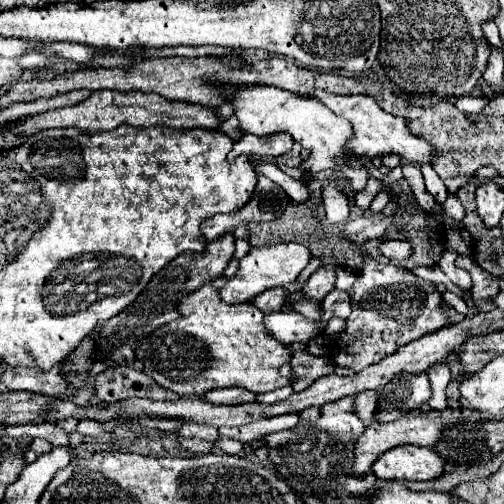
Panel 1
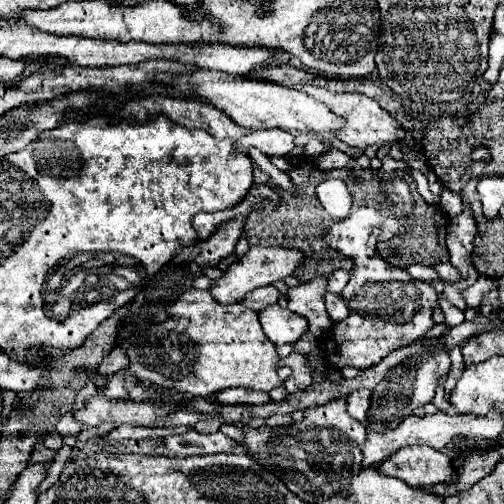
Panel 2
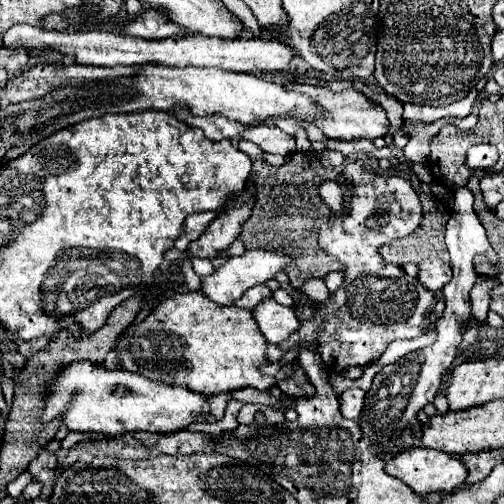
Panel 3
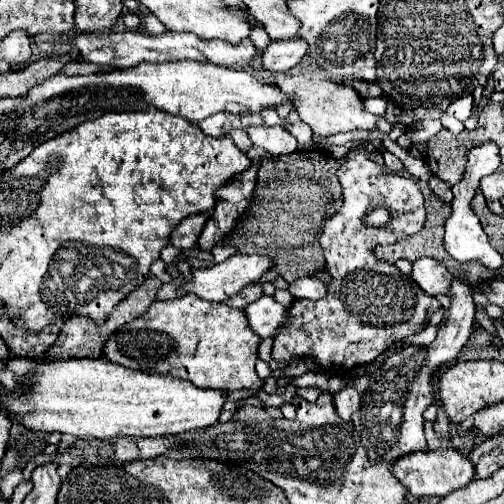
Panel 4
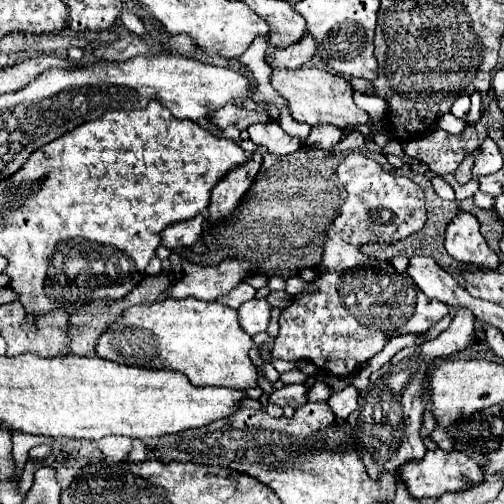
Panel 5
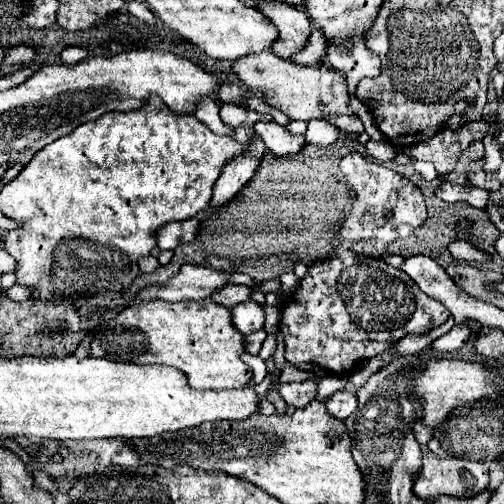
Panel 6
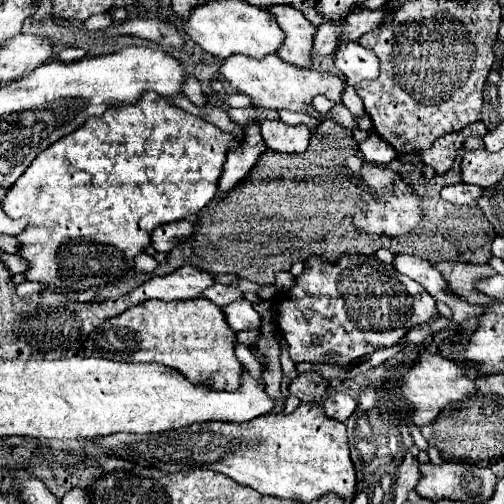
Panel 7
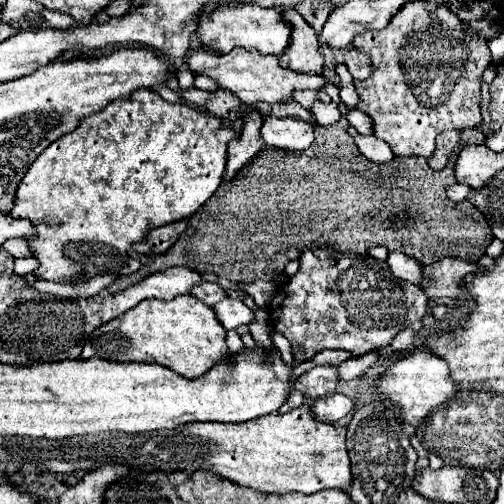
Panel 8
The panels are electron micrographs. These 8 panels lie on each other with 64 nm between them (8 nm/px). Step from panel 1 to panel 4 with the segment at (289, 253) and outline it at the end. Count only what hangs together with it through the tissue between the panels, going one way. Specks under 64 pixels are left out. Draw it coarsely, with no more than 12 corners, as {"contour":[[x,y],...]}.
{"contour":[[236,254],[192,268],[180,290],[224,302],[270,270],[266,256]]}

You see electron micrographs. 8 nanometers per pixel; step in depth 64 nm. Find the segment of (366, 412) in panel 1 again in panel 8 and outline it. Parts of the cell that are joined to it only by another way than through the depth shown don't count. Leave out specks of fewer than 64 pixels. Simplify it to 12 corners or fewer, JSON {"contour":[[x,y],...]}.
{"contour":[[344,394],[314,400],[316,420],[336,424],[352,412],[354,402]]}

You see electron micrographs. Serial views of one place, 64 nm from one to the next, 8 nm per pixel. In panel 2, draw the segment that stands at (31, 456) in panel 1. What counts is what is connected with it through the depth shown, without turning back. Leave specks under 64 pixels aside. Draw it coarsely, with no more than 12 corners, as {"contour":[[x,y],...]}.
{"contour":[[44,444],[36,446],[30,464],[46,464],[54,460],[56,452]]}

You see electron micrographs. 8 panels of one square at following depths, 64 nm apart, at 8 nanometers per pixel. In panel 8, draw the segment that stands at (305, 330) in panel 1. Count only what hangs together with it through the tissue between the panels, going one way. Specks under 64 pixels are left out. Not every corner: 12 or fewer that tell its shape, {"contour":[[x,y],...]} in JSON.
{"contour":[[224,298],[210,308],[224,330],[250,324],[254,312],[240,298]]}

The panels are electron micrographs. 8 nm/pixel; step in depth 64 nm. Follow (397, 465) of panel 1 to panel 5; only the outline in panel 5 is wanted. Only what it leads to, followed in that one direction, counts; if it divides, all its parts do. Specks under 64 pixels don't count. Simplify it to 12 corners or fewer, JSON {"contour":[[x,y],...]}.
{"contour":[[428,450],[400,476],[418,500],[484,480],[462,452]]}

